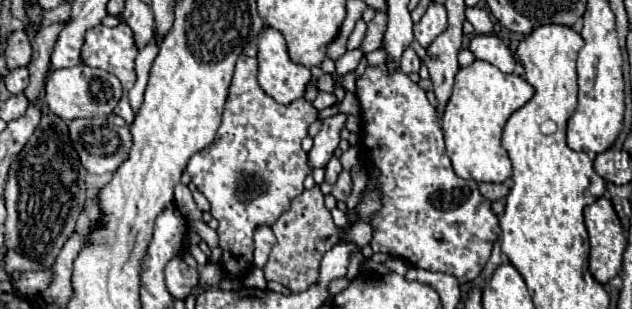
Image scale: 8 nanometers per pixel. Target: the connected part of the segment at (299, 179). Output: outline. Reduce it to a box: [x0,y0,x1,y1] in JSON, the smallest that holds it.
[187,56,317,282]

